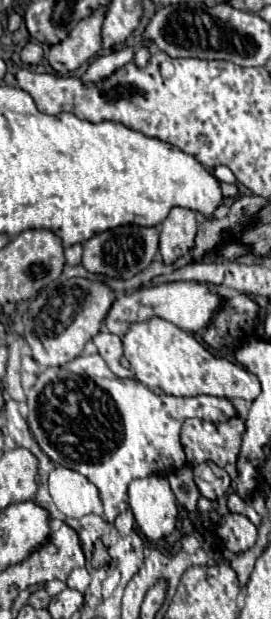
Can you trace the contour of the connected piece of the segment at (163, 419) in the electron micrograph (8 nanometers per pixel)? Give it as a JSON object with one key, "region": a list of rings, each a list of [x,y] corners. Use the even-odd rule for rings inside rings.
{"region":[[[80,355],[62,369],[44,369],[38,375],[36,385],[26,393],[28,403],[28,425],[30,433],[40,445],[40,449],[58,465],[66,465],[82,473],[92,481],[102,497],[104,517],[114,523],[114,519],[128,509],[126,487],[136,477],[146,477],[150,473],[172,473],[186,465],[186,457],[180,445],[180,427],[188,417],[200,417],[212,423],[228,421],[236,415],[236,409],[228,399],[196,395],[196,397],[174,397],[174,395],[156,395],[140,381],[116,377],[106,361],[96,355]]]}

